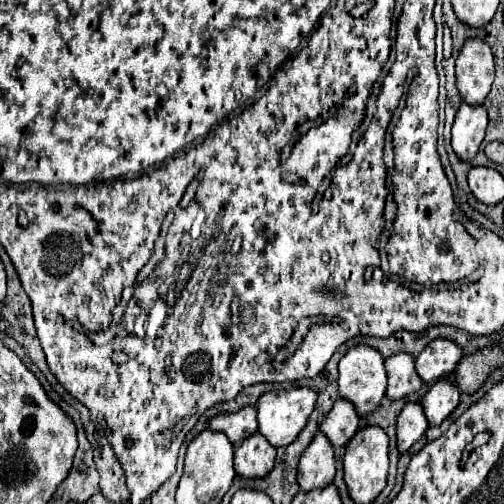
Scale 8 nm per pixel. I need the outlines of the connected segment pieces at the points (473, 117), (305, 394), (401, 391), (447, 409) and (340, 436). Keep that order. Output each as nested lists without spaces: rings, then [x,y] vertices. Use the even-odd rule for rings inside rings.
[[[462,102],[452,126],[452,150],[462,160],[472,160],[484,140],[488,114],[484,106]]]
[[[292,388],[292,390],[278,390],[278,392],[266,392],[258,398],[256,410],[258,410],[258,432],[268,438],[272,446],[288,446],[296,440],[296,436],[306,426],[312,410],[316,406],[316,392],[310,388]]]
[[[400,352],[386,358],[386,372],[388,372],[386,396],[390,400],[400,400],[412,392],[418,392],[422,386],[422,380],[414,368],[412,354]]]
[[[446,380],[436,382],[430,386],[426,396],[422,398],[422,406],[426,412],[426,418],[432,426],[438,426],[444,418],[450,416],[450,412],[458,406],[458,388]]]
[[[338,398],[332,410],[326,414],[320,430],[326,434],[332,446],[344,446],[358,428],[358,414],[352,404],[344,398]]]

